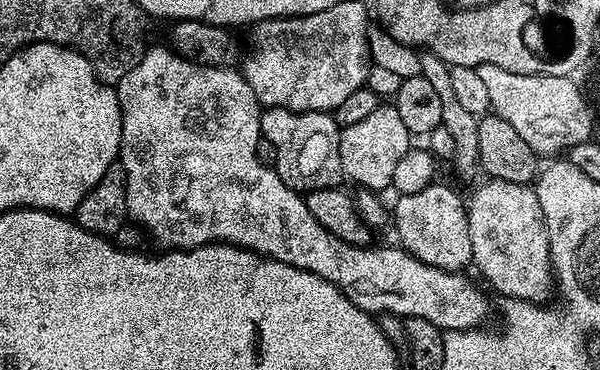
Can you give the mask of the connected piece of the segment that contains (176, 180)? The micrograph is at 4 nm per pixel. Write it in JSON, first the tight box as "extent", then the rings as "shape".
{"extent":[116,45,490,332],"shape":[[[151,45],[143,54],[142,59],[130,69],[127,74],[116,84],[118,91],[118,109],[122,112],[122,149],[120,151],[120,164],[126,173],[126,213],[129,221],[139,222],[156,241],[159,247],[168,250],[191,250],[197,246],[206,246],[209,242],[225,242],[231,246],[240,246],[243,250],[251,250],[257,254],[262,254],[272,260],[280,260],[284,264],[292,264],[301,270],[312,272],[340,288],[356,308],[366,310],[375,316],[381,314],[402,314],[403,319],[423,318],[430,323],[436,324],[444,332],[451,330],[472,330],[486,318],[486,313],[490,310],[490,302],[486,299],[486,294],[470,278],[465,278],[465,273],[456,270],[441,270],[432,268],[432,264],[424,264],[416,260],[407,250],[403,250],[401,245],[394,246],[376,246],[369,244],[367,246],[356,246],[346,242],[344,239],[338,239],[335,235],[324,228],[312,212],[308,212],[306,199],[299,191],[288,188],[284,180],[280,180],[277,170],[273,166],[265,166],[257,159],[256,144],[263,138],[262,136],[262,112],[263,107],[256,100],[252,88],[242,77],[237,69],[226,70],[225,65],[204,66],[201,62],[193,62],[190,58],[184,58],[176,53],[169,45],[163,46]]]}

